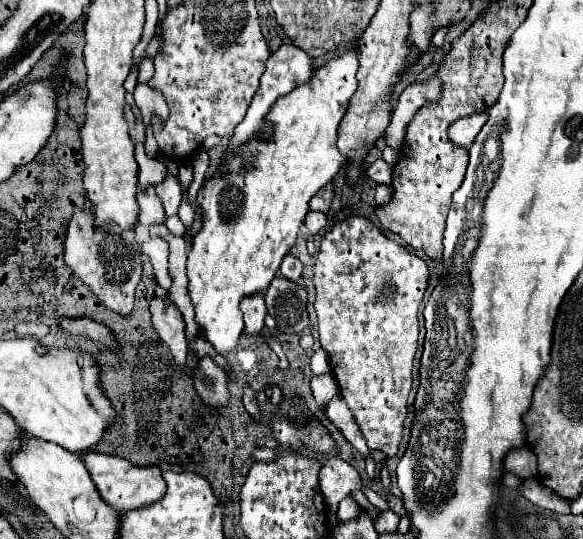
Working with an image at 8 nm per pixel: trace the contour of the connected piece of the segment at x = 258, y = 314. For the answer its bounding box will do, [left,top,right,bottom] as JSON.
[242,295,266,337]

